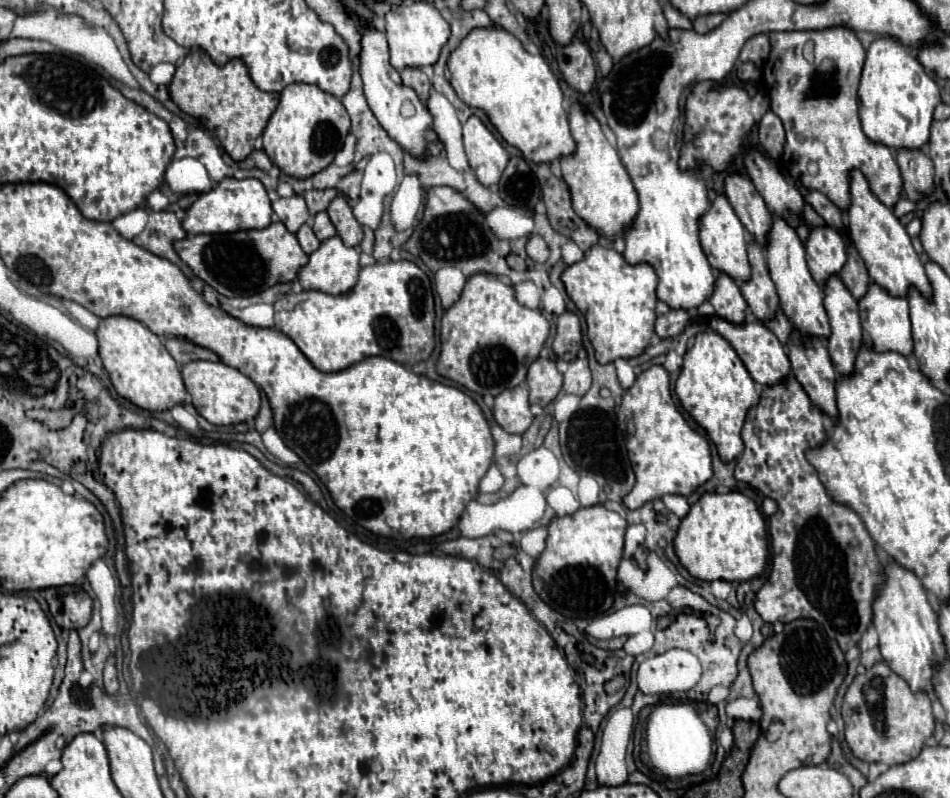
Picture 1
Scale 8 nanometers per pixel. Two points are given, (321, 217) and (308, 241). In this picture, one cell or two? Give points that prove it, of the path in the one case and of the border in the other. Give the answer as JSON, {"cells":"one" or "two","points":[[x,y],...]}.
{"cells":"two","points":[[311,224],[312,230],[314,231],[316,238],[318,238],[318,240],[321,241]]}

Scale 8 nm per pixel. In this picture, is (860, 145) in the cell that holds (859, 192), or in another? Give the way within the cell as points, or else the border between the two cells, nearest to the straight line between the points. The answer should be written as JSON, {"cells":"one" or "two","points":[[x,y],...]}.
{"cells":"two","points":[[846,214],[851,204],[850,178],[854,170],[859,170],[864,175],[874,196],[884,206],[893,210]]}

